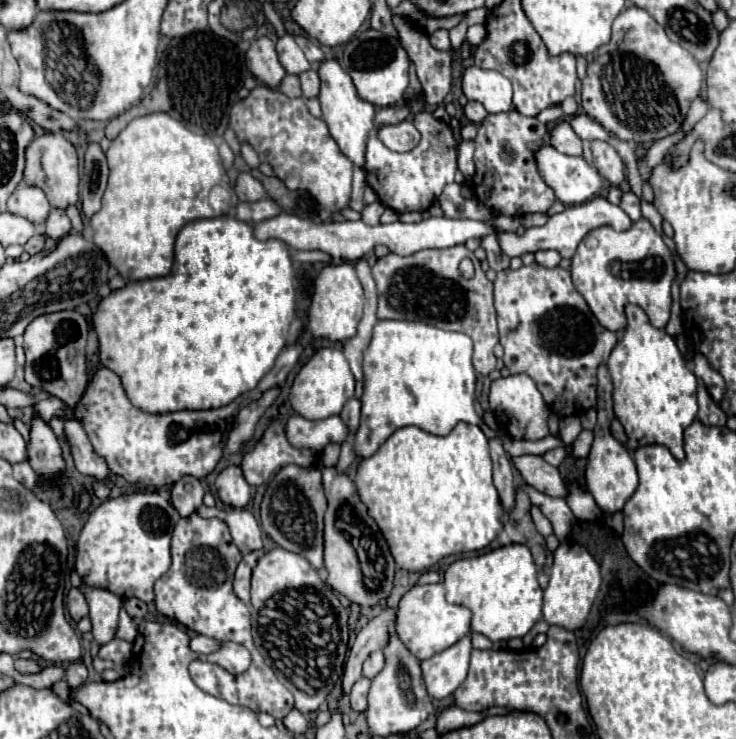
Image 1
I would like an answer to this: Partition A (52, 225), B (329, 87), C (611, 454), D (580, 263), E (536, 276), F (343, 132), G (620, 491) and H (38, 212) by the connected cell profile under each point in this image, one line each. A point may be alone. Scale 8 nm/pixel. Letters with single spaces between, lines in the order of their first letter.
A
B F
C G
D
E
H

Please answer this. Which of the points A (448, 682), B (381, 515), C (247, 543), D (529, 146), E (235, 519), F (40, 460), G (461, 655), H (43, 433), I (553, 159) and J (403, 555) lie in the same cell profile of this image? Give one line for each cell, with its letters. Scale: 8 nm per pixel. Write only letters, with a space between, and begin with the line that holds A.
A G
B J
C E
D
F H
I

